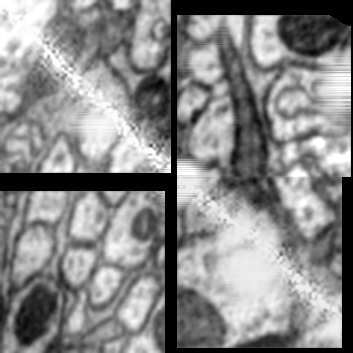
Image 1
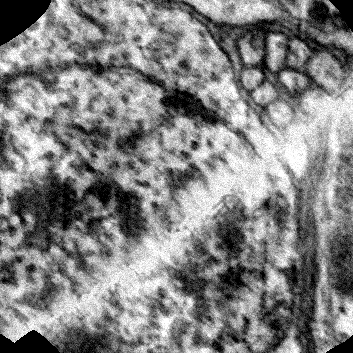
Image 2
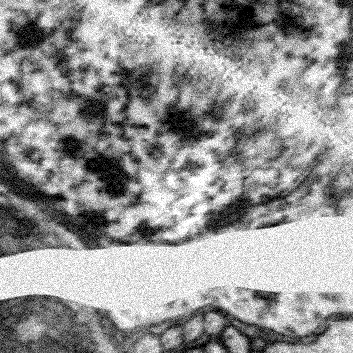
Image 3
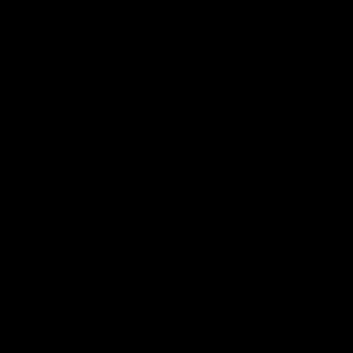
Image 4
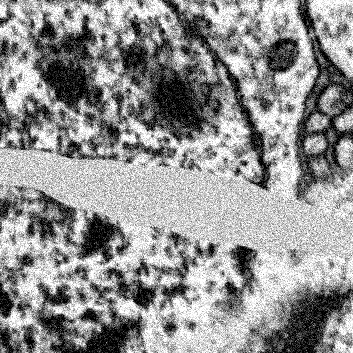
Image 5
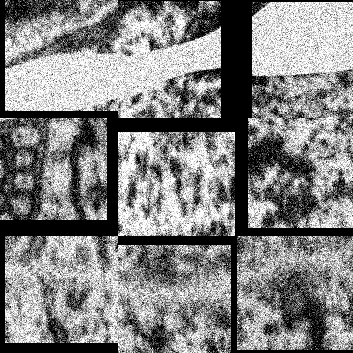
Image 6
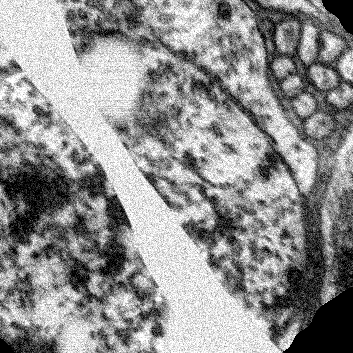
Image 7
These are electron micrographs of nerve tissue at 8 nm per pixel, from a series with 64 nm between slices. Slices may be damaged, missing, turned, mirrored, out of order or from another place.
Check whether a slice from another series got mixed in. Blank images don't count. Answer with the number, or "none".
1

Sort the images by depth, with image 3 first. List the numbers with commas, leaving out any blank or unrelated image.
3, 2, 7, 6, 5

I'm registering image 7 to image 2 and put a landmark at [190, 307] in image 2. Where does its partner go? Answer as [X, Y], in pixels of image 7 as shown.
[148, 328]

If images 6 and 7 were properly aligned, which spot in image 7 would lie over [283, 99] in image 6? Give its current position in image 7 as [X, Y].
[151, 331]

